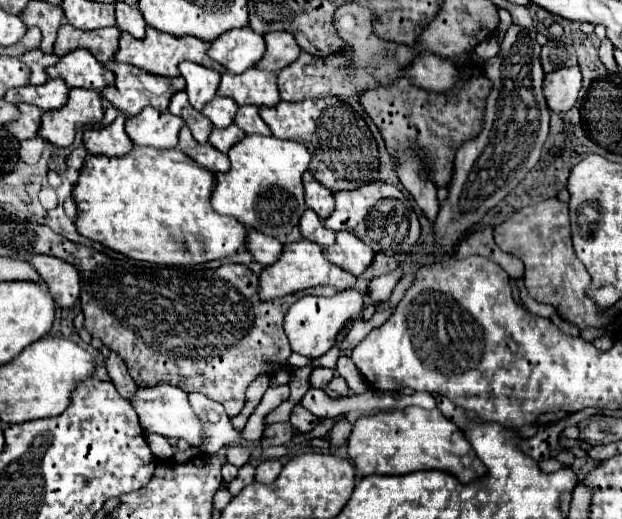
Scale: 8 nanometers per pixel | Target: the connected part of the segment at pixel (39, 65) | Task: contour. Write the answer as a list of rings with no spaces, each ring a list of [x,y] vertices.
[[[31,50],[27,54],[21,56],[21,62],[25,62],[29,68],[31,68],[31,78],[29,82],[39,86],[39,84],[45,84],[47,82],[47,66],[53,66],[55,62],[59,62],[59,56],[55,54],[43,54],[43,50]]]

